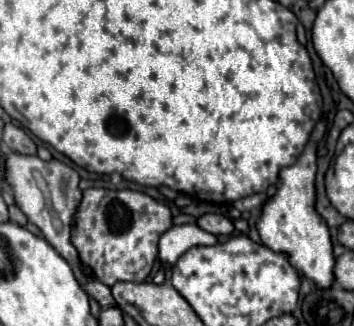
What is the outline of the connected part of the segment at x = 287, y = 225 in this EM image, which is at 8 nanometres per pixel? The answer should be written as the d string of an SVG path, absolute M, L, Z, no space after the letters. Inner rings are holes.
M322 119L316 125L312 139L306 145L306 151L300 155L300 159L292 167L286 167L284 171L280 171L280 187L264 203L262 215L256 223L262 243L274 251L288 253L290 263L298 271L302 271L308 279L312 279L318 287L330 287L334 281L334 255L332 255L332 241L330 241L328 225L314 207L314 201L316 201L316 189L314 189L316 141L322 139L324 131L326 131L326 123Z

